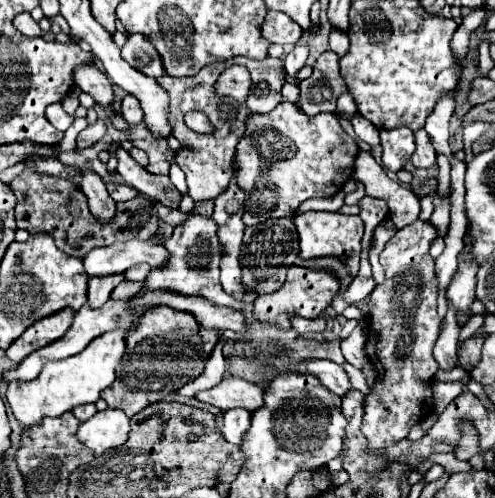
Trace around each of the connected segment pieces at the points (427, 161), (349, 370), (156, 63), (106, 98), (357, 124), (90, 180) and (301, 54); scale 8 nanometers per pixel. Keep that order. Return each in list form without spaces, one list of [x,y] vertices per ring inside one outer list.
[[[421,129],[421,131],[415,133],[415,145],[417,145],[417,149],[415,149],[413,157],[411,157],[411,163],[415,167],[423,167],[423,169],[433,167],[435,161],[437,161],[437,153],[435,153],[435,149],[431,145],[431,139],[425,133],[425,129]]]
[[[343,363],[341,365],[343,369],[345,369],[345,373],[349,375],[349,381],[351,381],[351,385],[353,385],[353,389],[359,389],[361,393],[365,393],[367,395],[367,391],[371,391],[369,387],[367,387],[367,383],[365,383],[365,377],[363,377],[363,373],[361,373],[361,369],[357,369],[357,367],[353,367],[351,363]]]
[[[133,33],[127,37],[127,43],[123,47],[123,55],[131,67],[135,67],[137,71],[141,71],[149,77],[165,75],[161,55],[153,47],[153,43],[149,43],[149,39],[141,33]]]
[[[87,63],[85,67],[83,65],[77,67],[75,73],[73,73],[73,77],[75,77],[75,85],[81,91],[93,95],[93,99],[97,103],[101,103],[103,107],[111,105],[111,101],[113,101],[111,81],[109,81],[109,77],[103,71],[97,69],[95,63]]]
[[[355,117],[355,119],[351,119],[351,125],[353,125],[353,129],[361,141],[369,143],[371,147],[379,145],[379,129],[373,127],[373,123],[369,123],[363,117]]]
[[[91,165],[81,167],[81,191],[89,201],[89,209],[99,221],[109,221],[115,215],[115,201],[109,197],[103,179],[91,169]]]
[[[297,43],[297,45],[293,47],[293,51],[289,51],[289,53],[285,55],[283,63],[285,63],[285,71],[287,71],[289,81],[293,81],[295,75],[297,75],[297,71],[305,65],[307,55],[309,55],[309,45],[307,45],[307,43]]]

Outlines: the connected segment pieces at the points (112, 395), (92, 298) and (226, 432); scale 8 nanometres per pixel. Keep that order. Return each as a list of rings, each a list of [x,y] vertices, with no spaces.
[[[167,305],[153,307],[149,311],[149,315],[145,315],[145,319],[141,321],[141,327],[137,331],[129,333],[127,355],[133,357],[133,361],[125,363],[129,367],[123,367],[123,371],[119,371],[119,377],[115,379],[113,387],[107,387],[101,393],[101,399],[105,399],[111,409],[121,409],[121,411],[125,411],[127,417],[133,417],[135,413],[145,409],[149,403],[163,401],[165,395],[181,389],[185,383],[199,377],[203,373],[203,369],[205,369],[205,361],[209,359],[209,355],[211,355],[211,351],[213,351],[213,347],[217,343],[219,343],[219,333],[217,331],[207,331],[203,325],[199,325],[195,315],[189,315],[187,311],[171,309]]]
[[[113,275],[113,277],[105,277],[105,279],[97,279],[97,277],[91,277],[89,279],[89,289],[87,289],[87,305],[91,309],[97,309],[101,307],[103,303],[107,303],[113,287],[117,283],[121,283],[121,275]]]
[[[230,409],[223,414],[222,434],[230,443],[241,445],[243,435],[251,427],[251,413],[245,409]]]

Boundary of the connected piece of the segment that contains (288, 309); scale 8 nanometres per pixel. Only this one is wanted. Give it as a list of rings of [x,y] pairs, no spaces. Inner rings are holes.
[[[289,267],[287,271],[287,281],[281,285],[279,291],[275,291],[273,295],[263,295],[255,299],[253,305],[253,317],[259,323],[265,325],[273,325],[281,331],[289,329],[289,313],[297,313],[301,317],[307,319],[315,319],[321,311],[325,311],[331,303],[331,299],[335,297],[335,293],[339,291],[339,279],[335,273],[327,271],[327,269],[309,269],[309,267]]]

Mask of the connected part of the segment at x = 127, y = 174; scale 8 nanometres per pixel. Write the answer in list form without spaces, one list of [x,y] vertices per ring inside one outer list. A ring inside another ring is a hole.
[[[123,147],[115,149],[115,157],[119,163],[117,173],[125,179],[125,183],[133,185],[137,191],[141,191],[143,195],[149,195],[151,199],[155,199],[163,205],[179,207],[181,193],[169,181],[169,177],[157,177],[157,175],[149,173],[145,167],[141,167],[137,161],[133,161],[129,151],[125,151]]]

